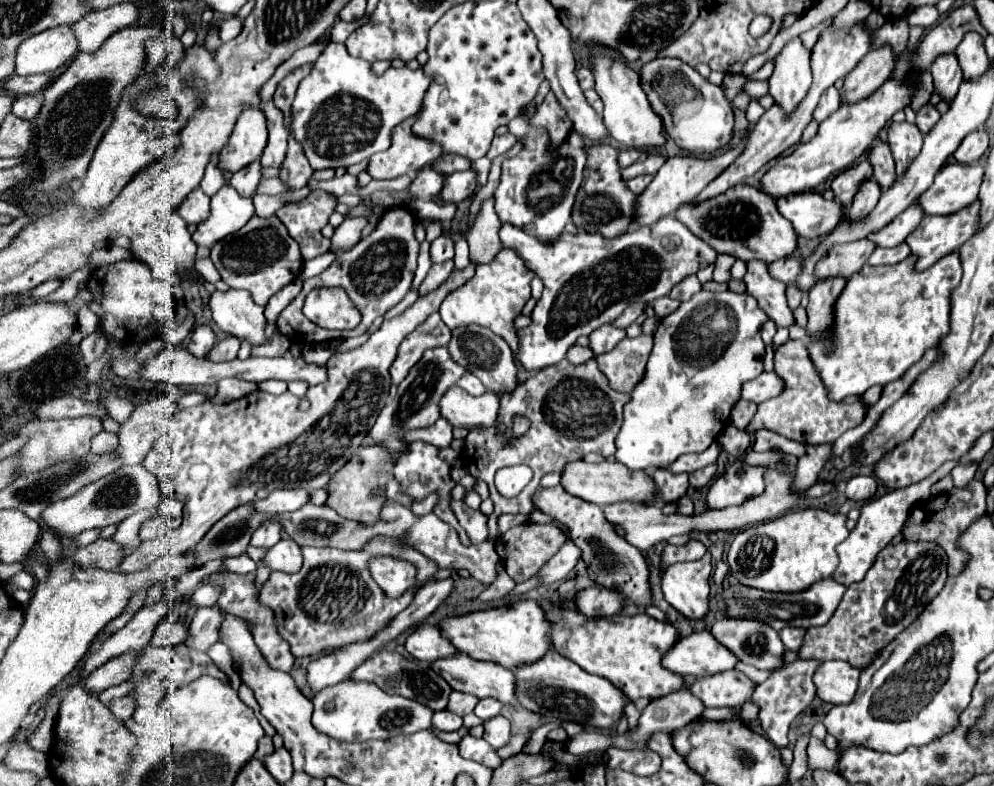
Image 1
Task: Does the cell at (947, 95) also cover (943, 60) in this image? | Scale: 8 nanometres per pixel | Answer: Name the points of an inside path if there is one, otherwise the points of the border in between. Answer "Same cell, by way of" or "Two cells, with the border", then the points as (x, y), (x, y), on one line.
Same cell, by way of (946, 89)

